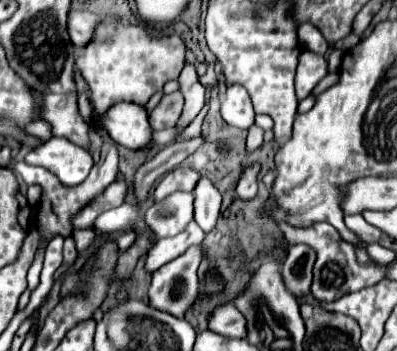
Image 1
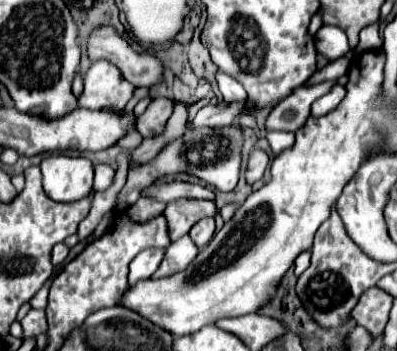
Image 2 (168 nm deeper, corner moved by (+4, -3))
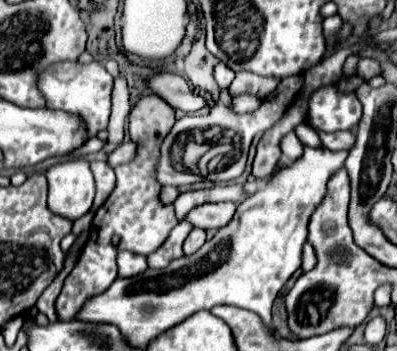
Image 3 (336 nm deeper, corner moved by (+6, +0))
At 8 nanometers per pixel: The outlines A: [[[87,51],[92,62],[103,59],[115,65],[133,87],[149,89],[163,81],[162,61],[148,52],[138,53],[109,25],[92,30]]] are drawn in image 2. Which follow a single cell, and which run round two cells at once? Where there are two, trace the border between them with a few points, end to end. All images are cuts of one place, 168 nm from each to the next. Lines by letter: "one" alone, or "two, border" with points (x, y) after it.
A: one

